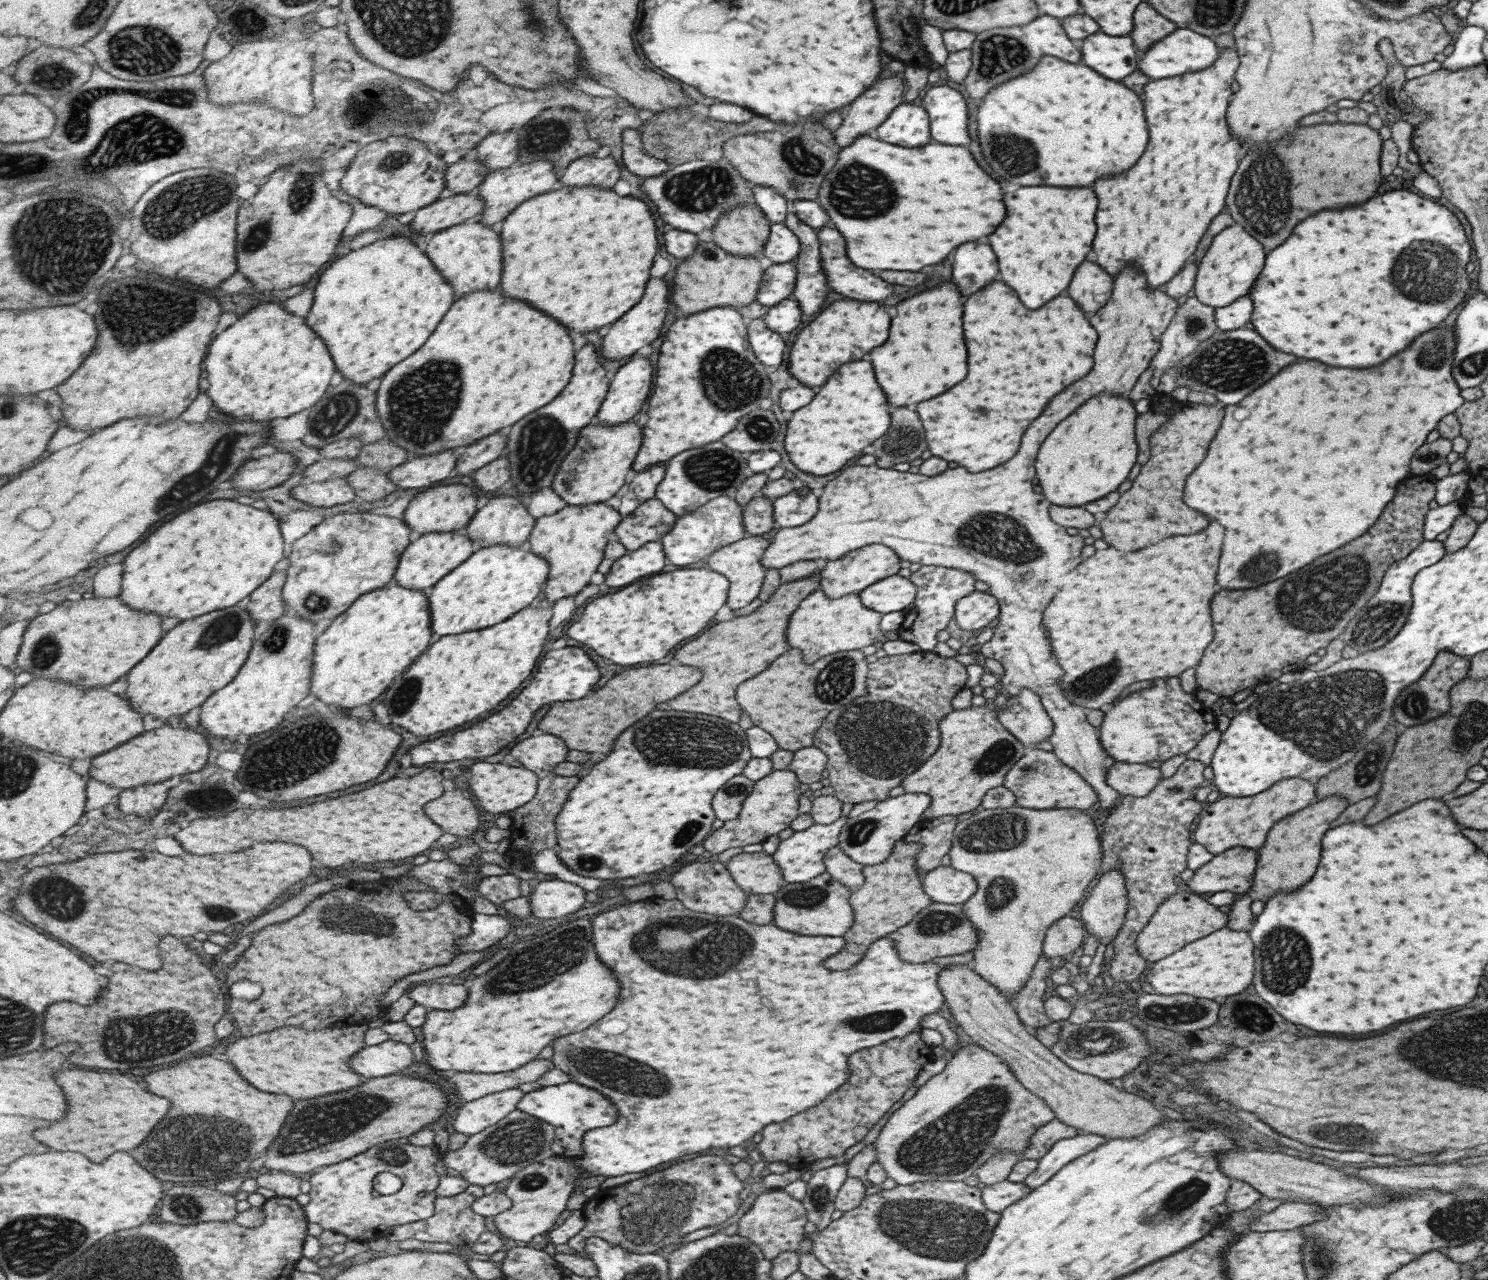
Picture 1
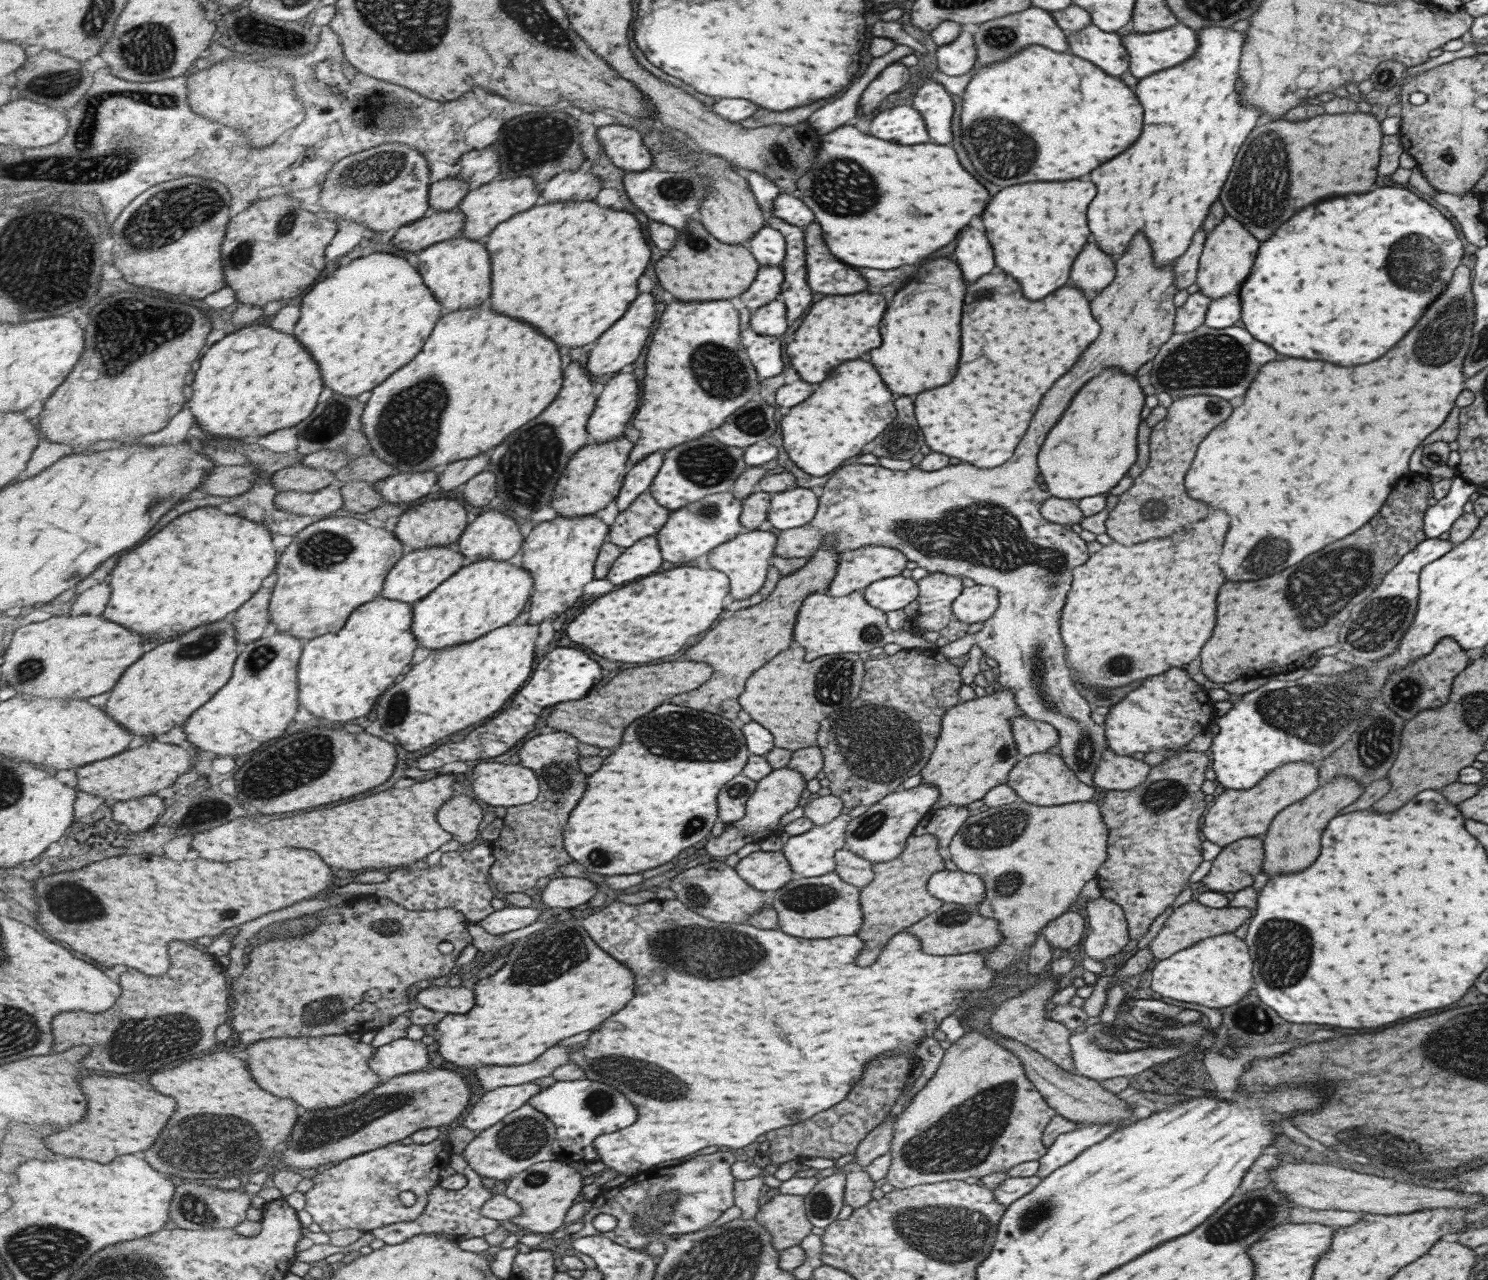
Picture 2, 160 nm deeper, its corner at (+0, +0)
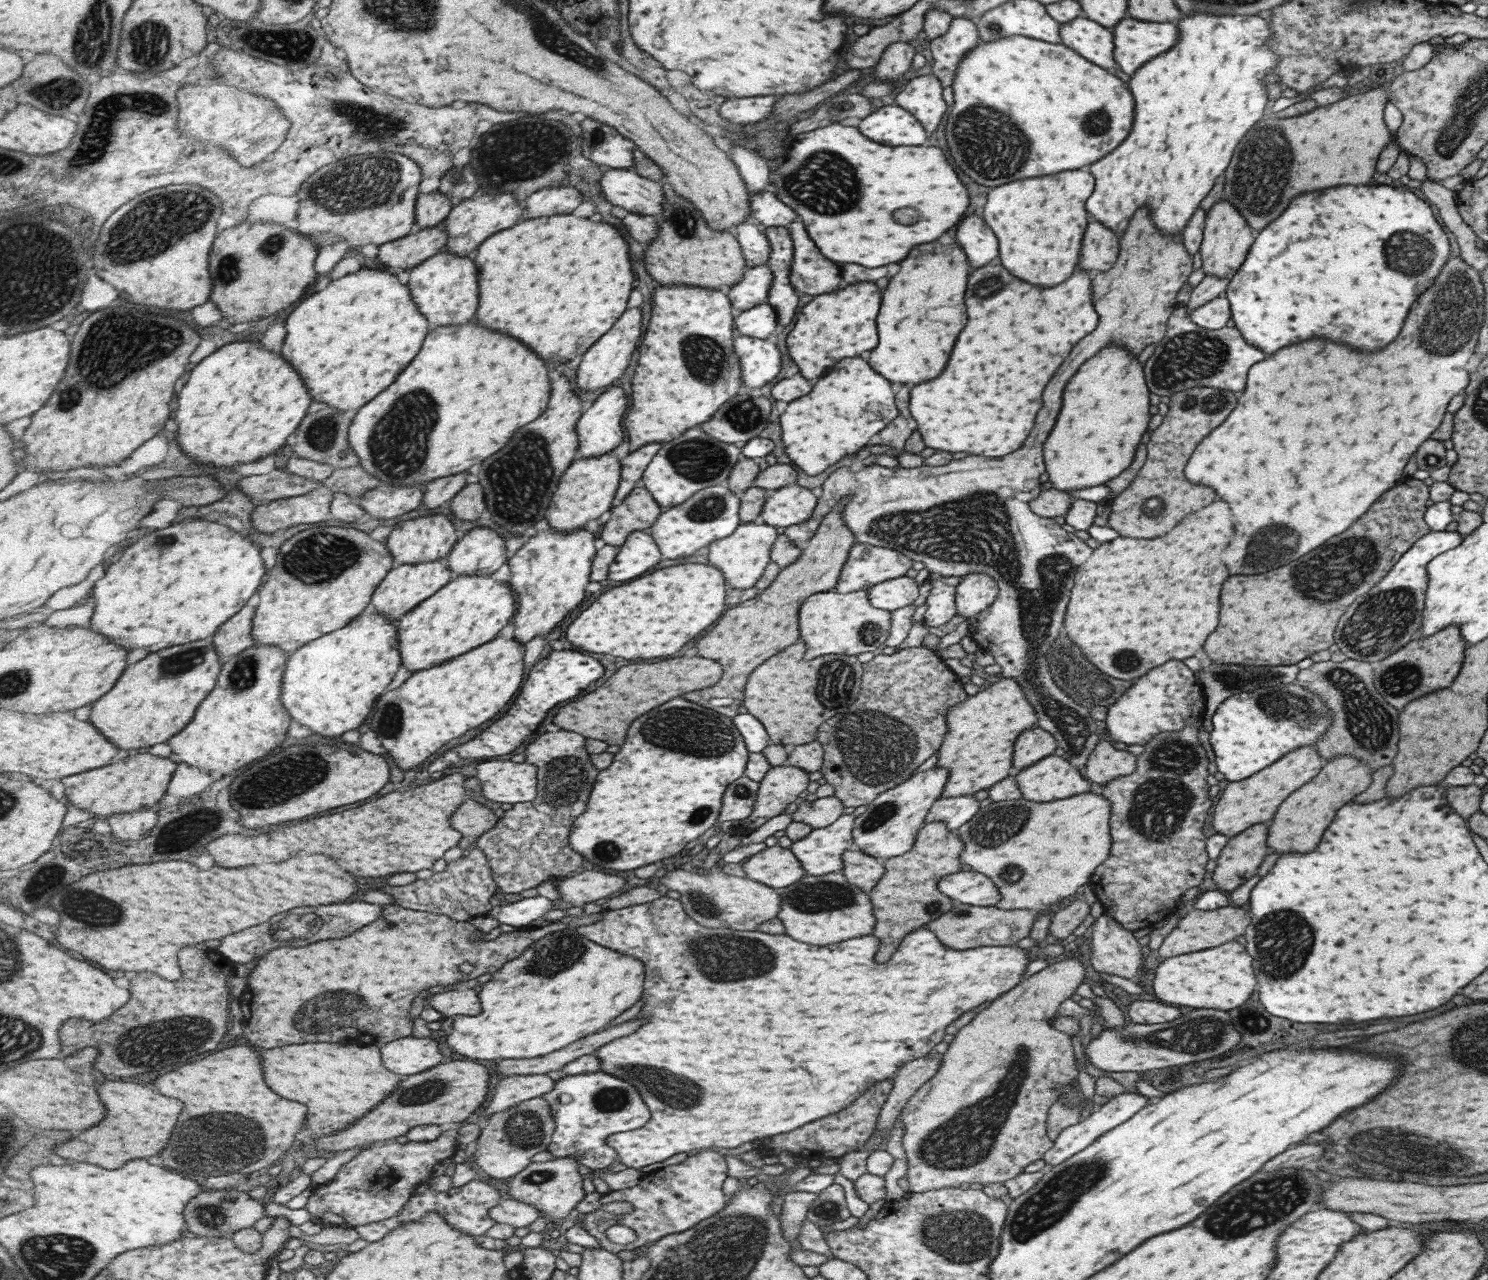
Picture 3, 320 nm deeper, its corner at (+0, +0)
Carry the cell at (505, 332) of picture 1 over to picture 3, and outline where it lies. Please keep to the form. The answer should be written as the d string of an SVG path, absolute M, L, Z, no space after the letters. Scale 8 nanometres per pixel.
M477 324L450 325L439 327L430 332L425 340L420 354L413 360L413 363L397 377L397 382L389 386L388 390L379 394L367 405L358 410L357 416L353 419L349 429L349 442L356 455L361 459L360 465L373 476L378 476L383 483L391 486L409 486L411 484L428 484L432 480L461 474L467 470L475 471L479 467L479 462L485 462L487 458L492 458L503 450L509 441L515 436L519 428L527 426L533 420L537 420L549 406L553 392L553 382L549 381L549 371L551 367L545 366L545 360L541 360L535 352L531 352L525 344L517 342L511 336L503 336L497 332L491 332L487 328L481 328Z

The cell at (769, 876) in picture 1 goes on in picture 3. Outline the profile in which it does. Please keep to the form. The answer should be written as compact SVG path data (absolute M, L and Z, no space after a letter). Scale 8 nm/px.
M765 847L742 862L745 878L774 889L785 889L805 876L800 861L788 848Z

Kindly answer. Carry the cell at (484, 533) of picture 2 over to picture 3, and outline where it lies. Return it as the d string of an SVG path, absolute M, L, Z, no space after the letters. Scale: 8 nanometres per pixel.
M488 527L471 528L459 540L445 561L454 576L493 574L507 563L507 544Z

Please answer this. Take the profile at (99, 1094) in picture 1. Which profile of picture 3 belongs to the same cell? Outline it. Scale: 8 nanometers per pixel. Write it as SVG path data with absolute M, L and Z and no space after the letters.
M105 1082L99 1088L99 1094L107 1106L107 1118L99 1126L85 1130L75 1140L59 1146L59 1156L117 1170L129 1160L151 1158L167 1148L173 1128L179 1122L179 1114L185 1106L181 1100L167 1098L135 1082Z

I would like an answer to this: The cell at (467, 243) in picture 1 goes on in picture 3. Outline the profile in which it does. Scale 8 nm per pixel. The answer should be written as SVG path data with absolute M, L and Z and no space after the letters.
M444 249L411 270L408 286L412 297L428 318L431 331L450 325L467 324L479 306L480 267L475 260Z

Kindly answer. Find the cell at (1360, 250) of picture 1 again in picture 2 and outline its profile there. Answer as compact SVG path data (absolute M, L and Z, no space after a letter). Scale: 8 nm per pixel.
M1407 186L1401 188L1377 188L1367 194L1345 194L1341 198L1331 198L1323 202L1315 202L1293 214L1285 224L1281 224L1267 242L1261 242L1253 268L1249 269L1248 277L1240 284L1238 297L1241 310L1241 322L1244 330L1259 342L1271 346L1277 354L1291 356L1291 358L1305 358L1305 360L1327 360L1339 366L1353 366L1365 364L1379 356L1383 356L1403 334L1419 320L1423 310L1445 290L1450 281L1453 269L1459 265L1463 256L1463 242L1452 226L1452 221L1441 215L1437 209L1426 201L1417 197Z

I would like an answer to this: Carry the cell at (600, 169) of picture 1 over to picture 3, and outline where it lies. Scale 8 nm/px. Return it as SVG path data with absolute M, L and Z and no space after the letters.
M549 186L539 189L525 200L527 210L524 212L524 219L541 218L542 216L553 216L554 214L571 214L584 200L584 194L574 186Z

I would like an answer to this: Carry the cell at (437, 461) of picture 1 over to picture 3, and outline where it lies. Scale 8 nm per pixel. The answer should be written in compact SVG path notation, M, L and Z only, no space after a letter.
M380 484L377 488L367 491L359 498L360 505L366 510L367 517L397 518L419 508L424 504L424 490L426 484L411 484L409 486L391 486Z

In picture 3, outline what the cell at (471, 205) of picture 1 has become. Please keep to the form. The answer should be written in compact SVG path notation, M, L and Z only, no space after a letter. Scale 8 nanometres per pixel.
M442 222L433 228L414 232L378 247L378 260L390 269L412 270L441 253L448 244L448 229Z

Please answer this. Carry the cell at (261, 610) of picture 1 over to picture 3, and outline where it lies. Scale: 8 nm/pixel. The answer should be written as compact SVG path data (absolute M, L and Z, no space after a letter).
M257 602L245 605L240 613L228 620L216 633L214 642L223 664L231 657L257 645L256 639L252 637L252 630L258 606Z

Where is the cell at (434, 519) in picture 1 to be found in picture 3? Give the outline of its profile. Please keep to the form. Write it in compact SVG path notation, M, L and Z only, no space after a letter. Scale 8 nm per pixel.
M435 513L434 515L425 515L413 520L405 520L394 526L390 537L385 541L388 549L392 551L394 561L397 566L403 564L419 564L421 562L435 562L436 560L446 559L456 545L457 530L453 522L447 518L447 515Z

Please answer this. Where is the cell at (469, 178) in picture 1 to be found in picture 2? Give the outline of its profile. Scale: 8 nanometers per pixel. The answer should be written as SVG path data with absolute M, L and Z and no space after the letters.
M445 177L432 184L431 206L435 211L453 210L470 193L470 184L463 178Z

